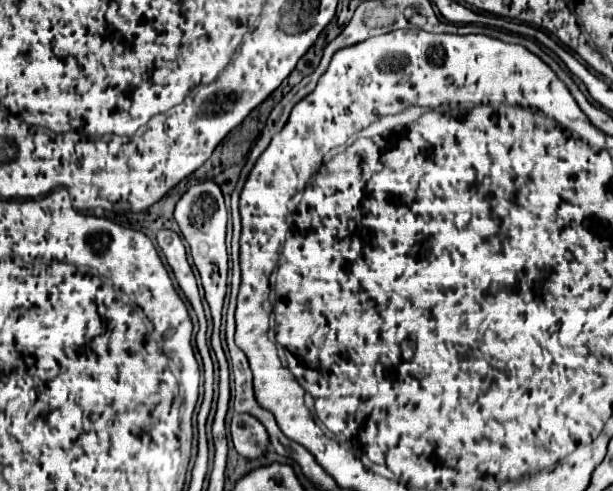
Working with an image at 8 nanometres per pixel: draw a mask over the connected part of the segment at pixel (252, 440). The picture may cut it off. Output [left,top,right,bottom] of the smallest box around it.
[231,414,269,458]

